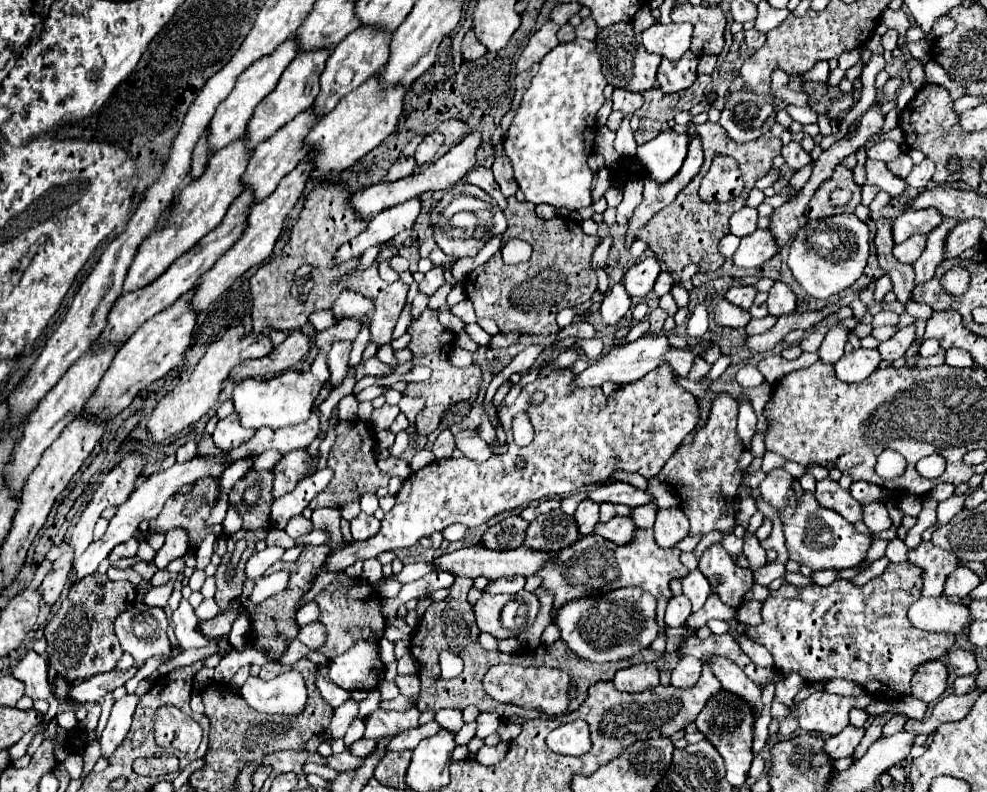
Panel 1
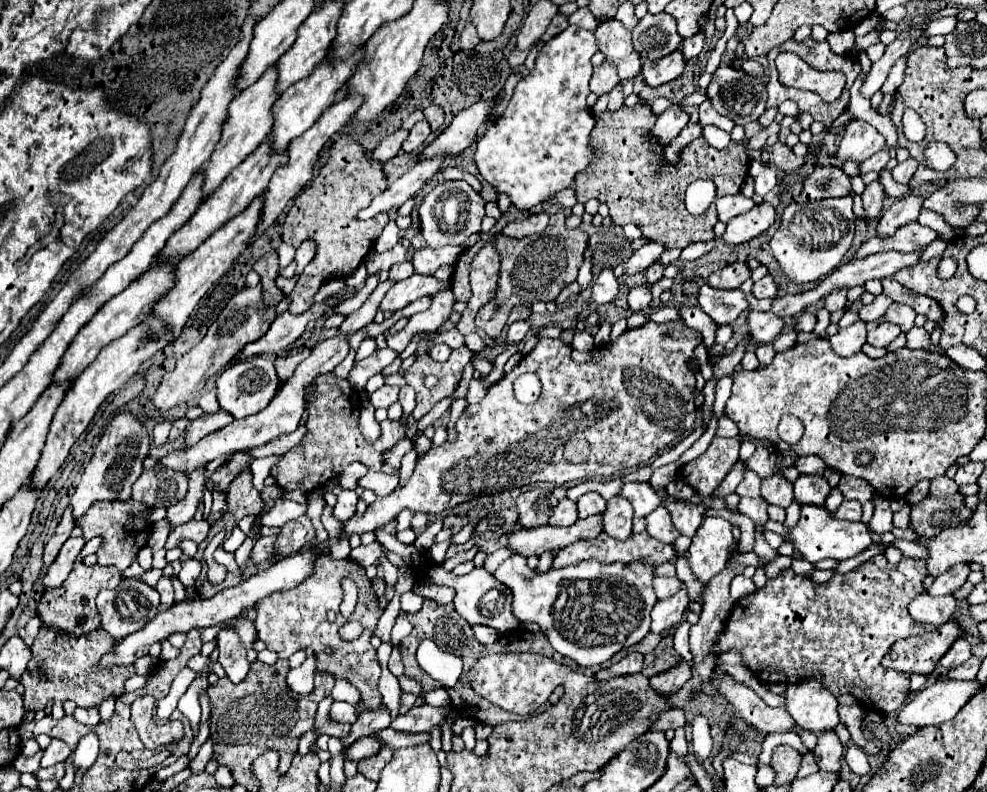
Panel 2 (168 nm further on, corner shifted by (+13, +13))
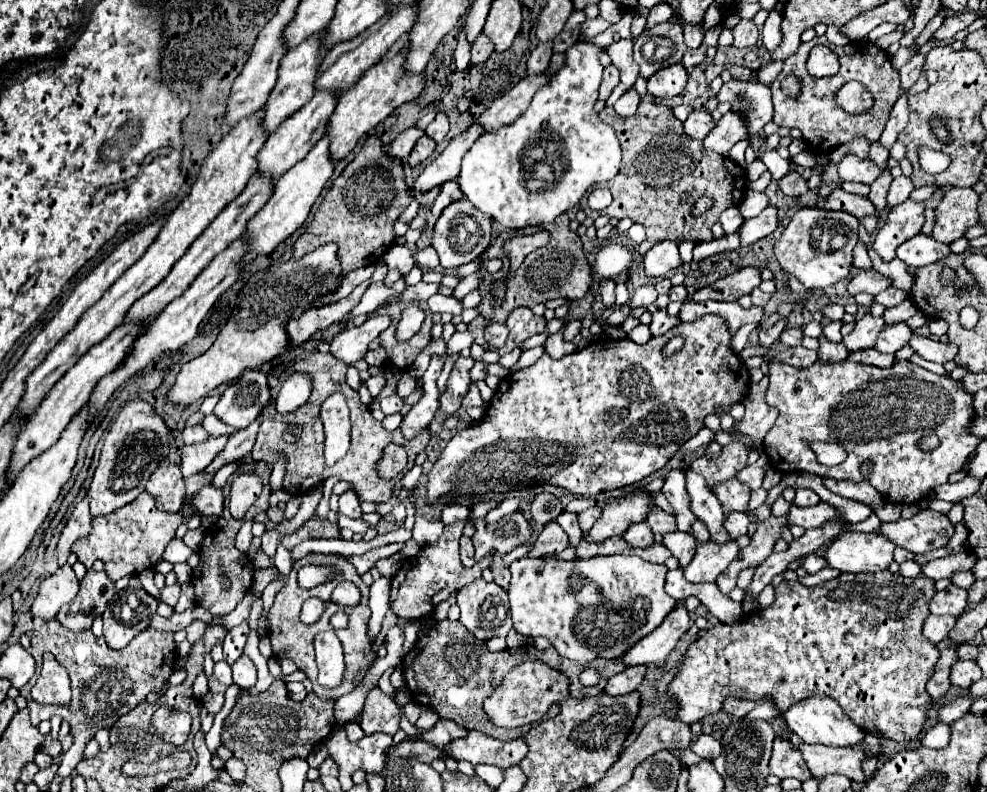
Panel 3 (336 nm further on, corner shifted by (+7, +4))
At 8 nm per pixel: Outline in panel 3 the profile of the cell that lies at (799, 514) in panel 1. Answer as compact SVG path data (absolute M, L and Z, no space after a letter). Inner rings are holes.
M847 531L823 553L829 567L843 573L877 573L893 561L895 543L879 533Z

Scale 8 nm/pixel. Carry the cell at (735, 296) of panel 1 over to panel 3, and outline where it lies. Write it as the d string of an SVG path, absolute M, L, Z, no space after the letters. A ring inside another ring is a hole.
M745 267L739 269L703 289L699 289L693 295L693 301L705 301L705 299L715 299L715 301L737 301L743 295L751 293L757 285L761 283L761 273L755 267Z

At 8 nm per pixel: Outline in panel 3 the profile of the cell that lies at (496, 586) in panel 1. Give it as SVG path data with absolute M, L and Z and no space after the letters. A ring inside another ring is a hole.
M609 555L609 557L591 557L591 559L573 559L573 561L563 561L563 559L549 559L549 563L541 561L541 559L531 559L531 557L521 557L517 559L511 567L511 585L509 585L509 613L513 619L513 627L517 633L525 635L525 637L545 637L551 641L551 645L557 649L557 653L569 661L575 661L583 667L591 665L595 659L607 659L607 661L615 661L619 659L619 655L623 655L623 651L629 651L629 647L633 647L639 639L643 639L645 635L649 635L655 627L659 627L659 623L663 623L663 619L667 617L667 613L675 607L675 599L671 599L663 585L665 585L665 575L667 575L667 567L659 565L659 563L649 563L643 561L637 555Z

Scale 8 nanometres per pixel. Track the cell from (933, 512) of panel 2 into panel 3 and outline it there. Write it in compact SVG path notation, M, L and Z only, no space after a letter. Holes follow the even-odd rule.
M919 511L913 519L899 519L895 523L883 523L879 529L895 545L913 553L925 553L941 549L955 533L951 519L939 511Z

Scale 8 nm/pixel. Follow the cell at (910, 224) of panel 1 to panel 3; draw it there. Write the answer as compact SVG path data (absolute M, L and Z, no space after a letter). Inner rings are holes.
M907 199L905 203L893 207L887 215L887 223L881 227L881 231L875 237L873 249L885 259L895 259L895 249L911 239L913 235L921 233L921 227L925 223L925 205L915 203Z

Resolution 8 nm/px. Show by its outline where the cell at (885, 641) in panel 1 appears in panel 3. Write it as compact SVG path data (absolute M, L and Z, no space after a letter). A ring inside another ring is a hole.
M879 571L879 573L841 573L837 579L827 581L823 585L815 585L815 587L805 587L799 581L795 581L795 583L783 581L781 585L775 587L775 603L771 607L757 609L757 611L745 615L743 623L735 621L733 625L725 625L725 623L713 625L713 627L701 631L701 635L691 643L691 647L687 649L683 667L679 669L679 675L675 675L675 679L669 683L669 693L679 701L679 707L681 707L679 719L689 723L689 725L693 725L699 719L703 719L705 715L717 713L721 709L723 699L727 695L735 695L735 697L741 697L741 699L759 699L759 697L769 695L769 697L773 697L773 701L779 705L781 711L787 711L789 705L793 705L799 699L811 697L815 693L825 693L825 695L833 697L841 705L845 715L849 715L849 719L855 725L859 725L863 731L877 731L883 739L909 741L909 739L913 739L919 733L921 723L925 721L925 709L931 703L931 697L929 697L925 687L927 687L927 681L933 675L933 667L935 667L935 663L939 659L937 645L933 645L921 633L923 621L929 615L929 601L933 599L935 593L937 591L935 591L933 579L929 579L925 575L917 575L915 579L907 579L907 577L901 577L899 573L891 573L891 571Z

